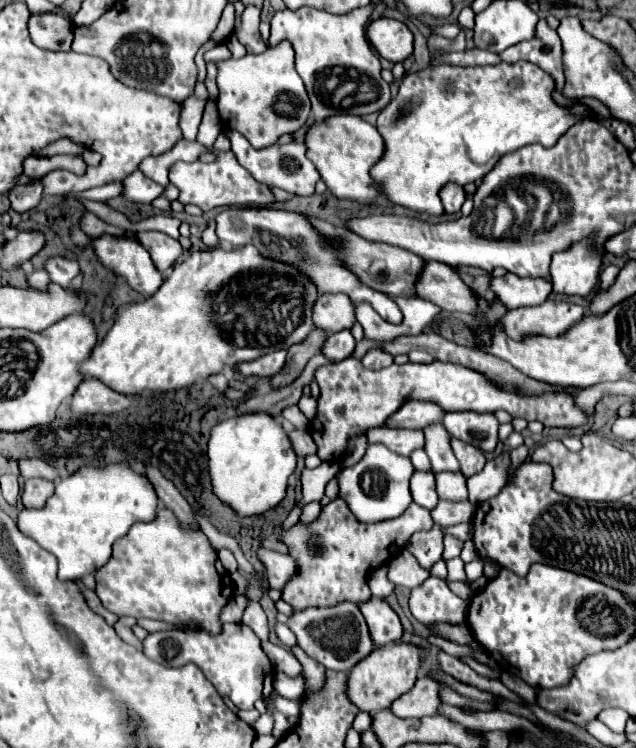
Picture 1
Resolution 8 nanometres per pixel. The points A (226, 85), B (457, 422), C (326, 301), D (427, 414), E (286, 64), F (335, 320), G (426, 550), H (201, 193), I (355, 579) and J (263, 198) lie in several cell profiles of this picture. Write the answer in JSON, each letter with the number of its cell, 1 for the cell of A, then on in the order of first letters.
{"A":1,"B":2,"C":3,"D":4,"E":1,"F":3,"G":5,"H":6,"I":7,"J":6}

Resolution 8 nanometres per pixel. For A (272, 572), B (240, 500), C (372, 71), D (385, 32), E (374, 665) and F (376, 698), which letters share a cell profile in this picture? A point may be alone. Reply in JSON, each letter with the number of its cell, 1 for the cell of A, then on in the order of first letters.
{"A":1,"B":2,"C":3,"D":4,"E":5,"F":5}

